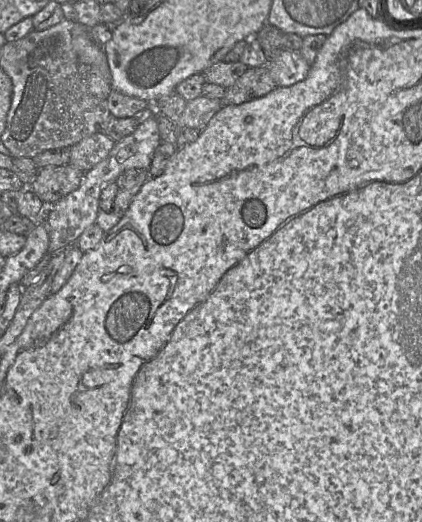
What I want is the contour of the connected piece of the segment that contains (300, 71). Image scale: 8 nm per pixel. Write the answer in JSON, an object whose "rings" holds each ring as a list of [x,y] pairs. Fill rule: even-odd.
{"rings":[[[283,50],[266,64],[277,87],[289,87],[306,79],[311,65],[297,51]]]}

